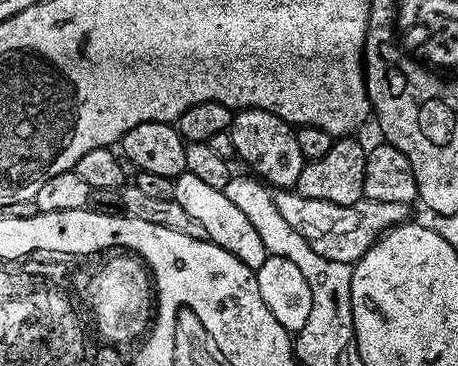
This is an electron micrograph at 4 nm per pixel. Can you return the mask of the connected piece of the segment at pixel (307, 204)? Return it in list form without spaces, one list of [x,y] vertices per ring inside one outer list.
[[[288,196],[275,197],[275,206],[278,208],[279,214],[310,244],[310,248],[328,260],[346,263],[348,265],[355,264],[366,252],[370,252],[372,245],[374,245],[387,230],[402,225],[403,222],[409,221],[410,218],[410,214],[408,214],[410,206],[406,203],[375,201],[363,197],[354,204],[342,205],[333,204],[328,200],[310,200],[309,198],[299,196],[291,196],[292,198],[284,197]]]

